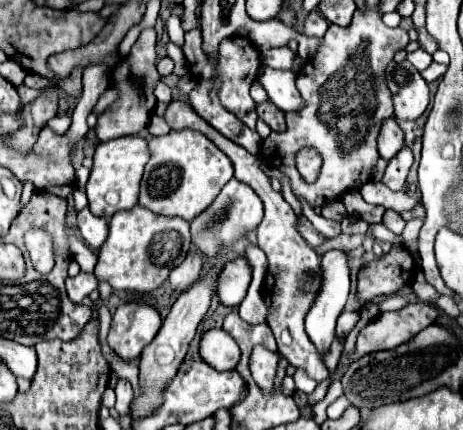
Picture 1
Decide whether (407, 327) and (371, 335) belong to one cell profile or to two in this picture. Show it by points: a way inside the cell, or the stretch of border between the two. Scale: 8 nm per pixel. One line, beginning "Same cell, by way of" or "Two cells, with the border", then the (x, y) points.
Same cell, by way of (389, 330)

